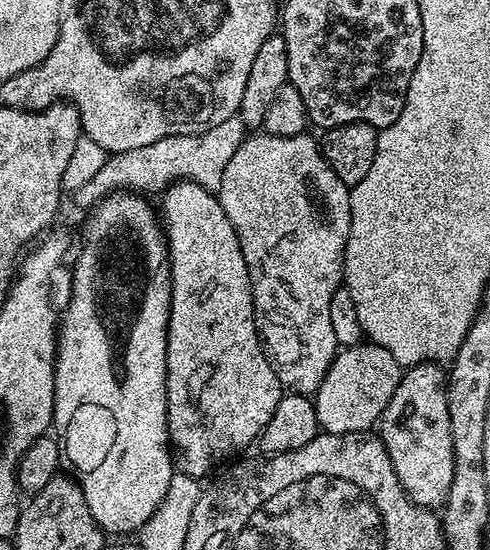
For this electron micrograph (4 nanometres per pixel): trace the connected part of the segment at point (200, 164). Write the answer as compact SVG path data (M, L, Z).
M233 115L228 117L228 121L220 121L220 125L212 125L212 129L204 129L204 133L160 137L160 141L152 141L152 145L140 145L140 149L107 154L104 165L98 170L96 177L92 177L84 185L80 185L80 189L72 192L72 199L82 213L86 213L99 199L115 189L161 193L170 184L181 181L195 183L204 189L217 192L224 177L224 169L228 169L228 161L232 161L236 149L240 149L247 137L248 128L237 115Z

